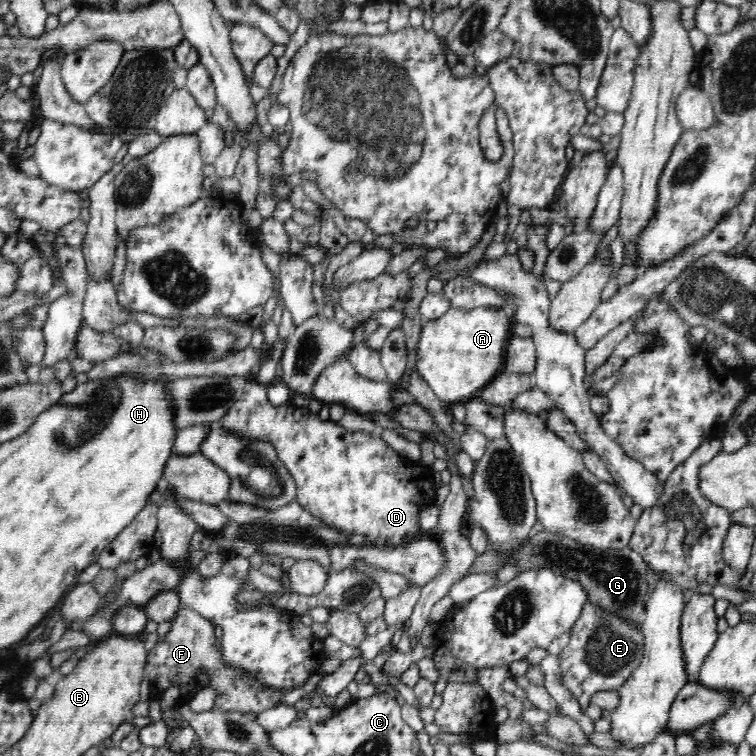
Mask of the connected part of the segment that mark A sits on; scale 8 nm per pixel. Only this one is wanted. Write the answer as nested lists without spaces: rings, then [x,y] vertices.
[[[450,307],[440,318],[428,321],[422,326],[415,365],[440,400],[445,403],[470,400],[488,385],[490,380],[503,373],[504,348],[513,334],[511,331],[514,323],[514,318],[504,308],[476,307],[468,310]]]

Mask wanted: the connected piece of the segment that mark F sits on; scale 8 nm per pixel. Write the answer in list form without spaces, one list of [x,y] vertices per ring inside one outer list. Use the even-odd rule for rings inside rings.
[[[179,607],[172,626],[164,638],[157,641],[155,647],[148,653],[144,676],[149,678],[151,687],[158,693],[165,693],[174,684],[179,688],[181,695],[177,698],[175,706],[188,703],[199,689],[211,688],[216,691],[213,709],[230,712],[238,711],[258,716],[268,708],[282,705],[284,692],[277,687],[269,687],[250,677],[244,669],[226,665],[222,661],[222,643],[216,639],[215,625],[211,620],[204,618],[200,613],[190,607]],[[198,676],[206,676],[208,682],[202,685]]]

